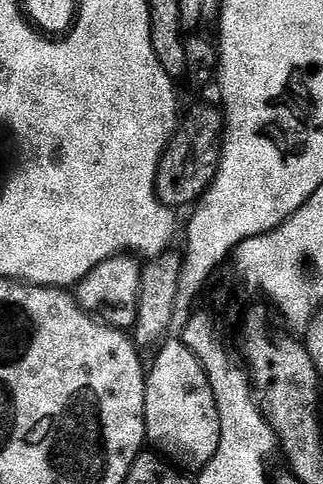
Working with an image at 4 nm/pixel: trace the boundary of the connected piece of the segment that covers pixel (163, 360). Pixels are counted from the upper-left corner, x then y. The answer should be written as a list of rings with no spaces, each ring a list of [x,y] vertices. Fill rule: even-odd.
[[[180,338],[167,339],[147,371],[145,426],[147,441],[169,459],[205,467],[219,445],[220,418],[215,395],[203,364]]]

